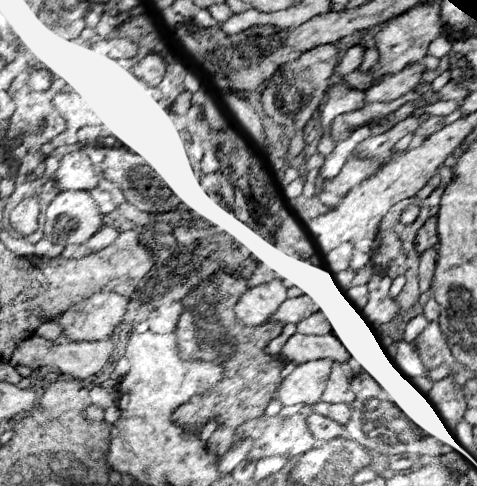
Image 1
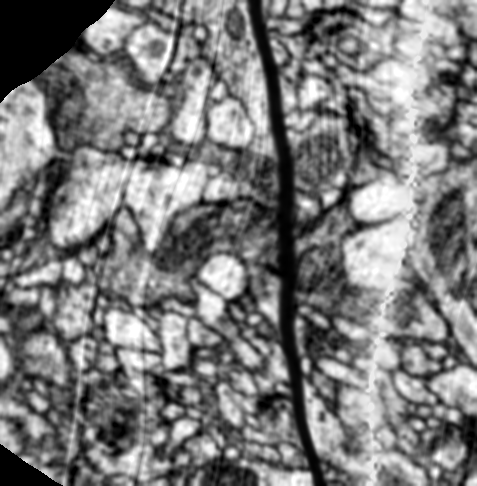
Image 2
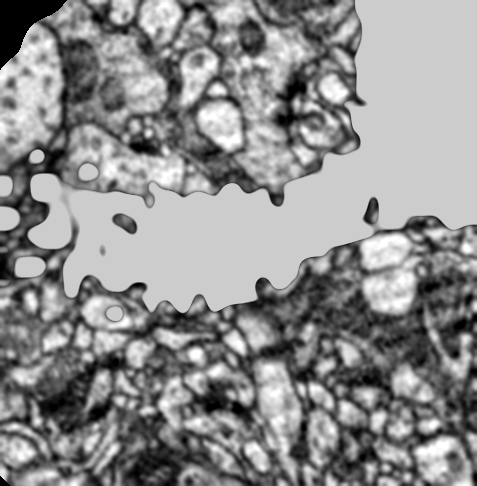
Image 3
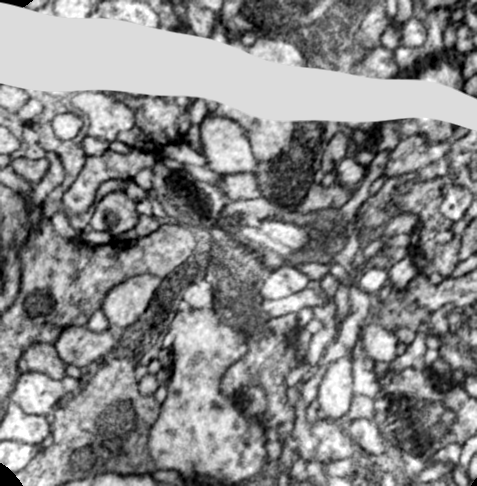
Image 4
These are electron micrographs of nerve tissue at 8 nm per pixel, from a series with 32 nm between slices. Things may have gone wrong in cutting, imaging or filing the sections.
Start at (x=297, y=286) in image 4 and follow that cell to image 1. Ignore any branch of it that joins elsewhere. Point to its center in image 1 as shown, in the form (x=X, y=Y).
(x=261, y=302)

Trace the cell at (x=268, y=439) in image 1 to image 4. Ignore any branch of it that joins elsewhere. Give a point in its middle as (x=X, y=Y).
(x=334, y=443)

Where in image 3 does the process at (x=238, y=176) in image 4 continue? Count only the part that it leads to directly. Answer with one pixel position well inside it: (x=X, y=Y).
(x=344, y=254)

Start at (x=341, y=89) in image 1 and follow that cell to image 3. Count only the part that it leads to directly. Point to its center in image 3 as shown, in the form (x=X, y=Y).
(x=377, y=418)

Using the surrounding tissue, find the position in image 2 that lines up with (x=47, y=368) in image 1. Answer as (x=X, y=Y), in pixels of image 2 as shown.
(x=183, y=96)

